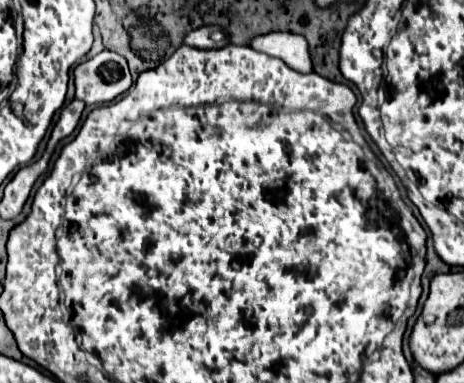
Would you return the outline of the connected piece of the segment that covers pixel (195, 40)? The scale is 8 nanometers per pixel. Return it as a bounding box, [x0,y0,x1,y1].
[185,26,211,48]

